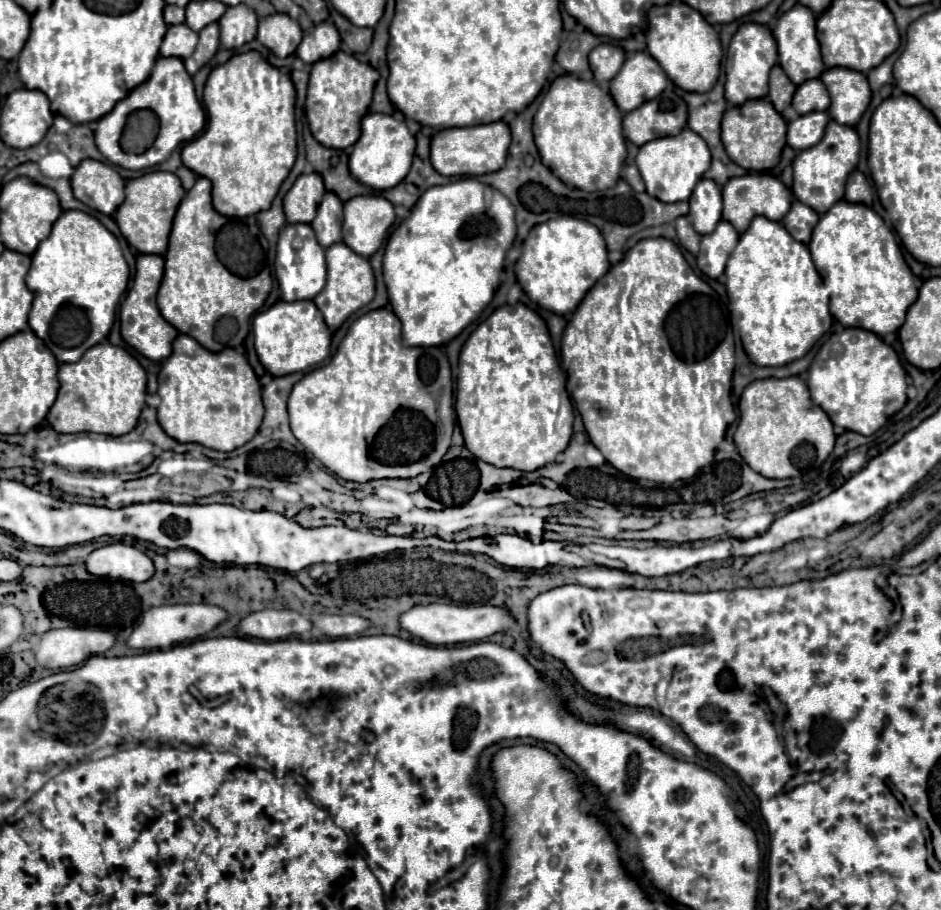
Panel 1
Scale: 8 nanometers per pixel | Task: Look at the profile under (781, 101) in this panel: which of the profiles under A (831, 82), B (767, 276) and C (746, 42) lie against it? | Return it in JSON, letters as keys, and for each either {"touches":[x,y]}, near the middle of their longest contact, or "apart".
{"A":"apart","B":"apart","C":{"touches":[768,79]}}

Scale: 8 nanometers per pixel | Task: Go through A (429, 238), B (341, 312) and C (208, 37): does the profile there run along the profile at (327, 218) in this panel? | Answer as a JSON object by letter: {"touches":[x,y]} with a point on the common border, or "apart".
{"A":"apart","B":{"touches":[332,244]},"C":"apart"}

